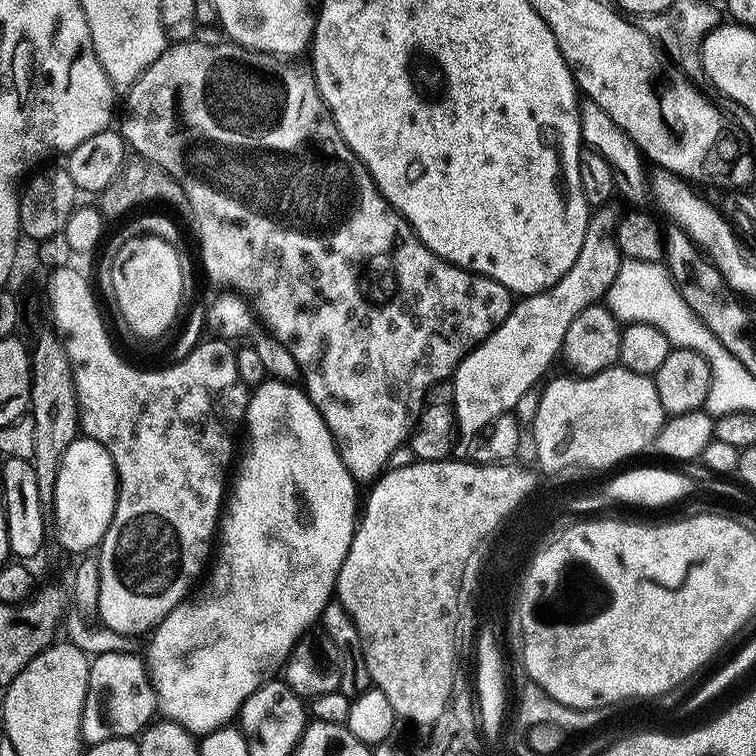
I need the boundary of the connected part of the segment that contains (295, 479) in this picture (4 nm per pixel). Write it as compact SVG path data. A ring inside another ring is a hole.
M266 378L251 389L248 398L248 412L244 415L246 432L248 428L248 449L244 457L239 457L238 467L234 472L234 479L230 484L230 491L226 496L226 507L218 521L218 541L220 540L220 553L214 556L214 563L207 573L206 579L195 589L192 595L181 600L174 610L170 610L159 624L155 625L156 637L152 640L152 649L146 655L146 664L150 669L151 679L154 681L155 691L158 693L158 708L167 719L174 720L183 725L188 732L201 734L200 732L215 733L217 728L225 727L228 720L239 713L240 708L254 694L261 684L265 683L273 675L272 672L281 667L292 647L300 641L300 637L309 631L312 623L319 621L324 614L324 608L333 599L336 590L336 579L342 570L342 562L350 550L350 542L356 533L358 523L358 500L356 504L357 481L352 479L348 467L344 465L344 459L336 448L336 440L332 437L332 431L326 426L324 416L313 406L303 387L287 384L284 380L272 380Z

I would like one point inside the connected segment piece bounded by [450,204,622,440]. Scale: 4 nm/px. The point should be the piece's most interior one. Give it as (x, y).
(495, 375)

